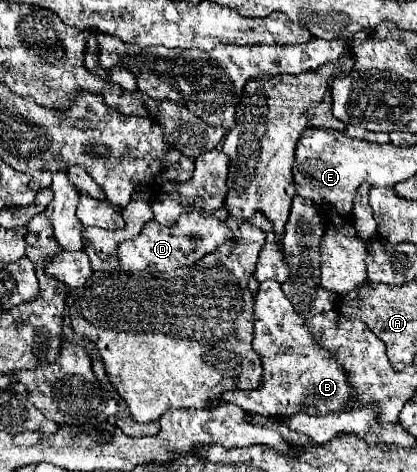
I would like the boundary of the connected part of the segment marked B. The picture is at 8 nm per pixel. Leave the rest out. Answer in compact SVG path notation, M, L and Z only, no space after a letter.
M275 281L261 283L257 291L255 351L259 351L263 361L263 385L257 391L227 391L223 401L263 417L285 417L295 413L329 415L351 409L349 401L355 397L355 389L349 385L349 373L333 359L329 349L313 339L305 329L303 317L295 313L281 291L281 285Z

